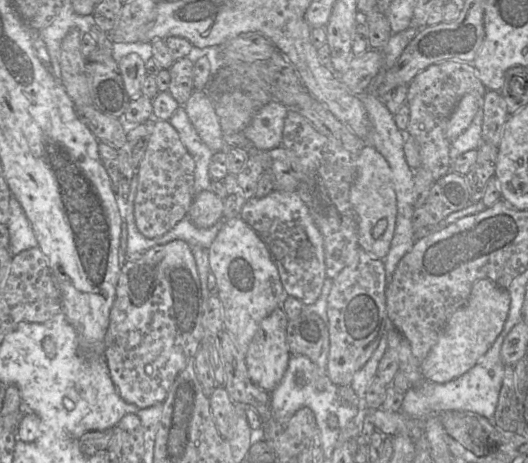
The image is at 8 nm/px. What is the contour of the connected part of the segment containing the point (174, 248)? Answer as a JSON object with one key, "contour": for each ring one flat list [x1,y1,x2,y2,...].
{"contour":[[173,240,150,248,136,260,124,262,103,342,103,357,110,377,125,402,138,408,163,403,174,380,193,360,200,347,203,315,204,298,192,247,188,243]]}

